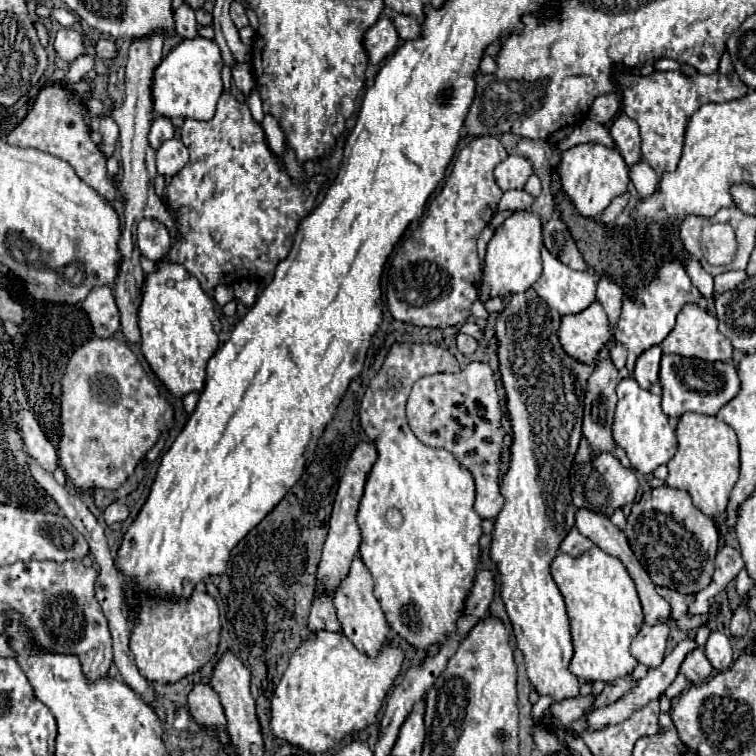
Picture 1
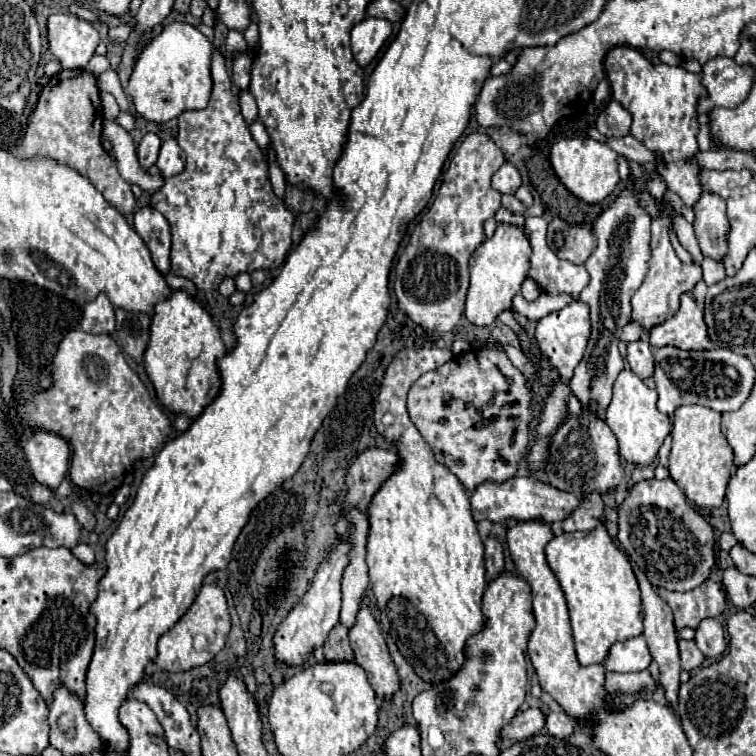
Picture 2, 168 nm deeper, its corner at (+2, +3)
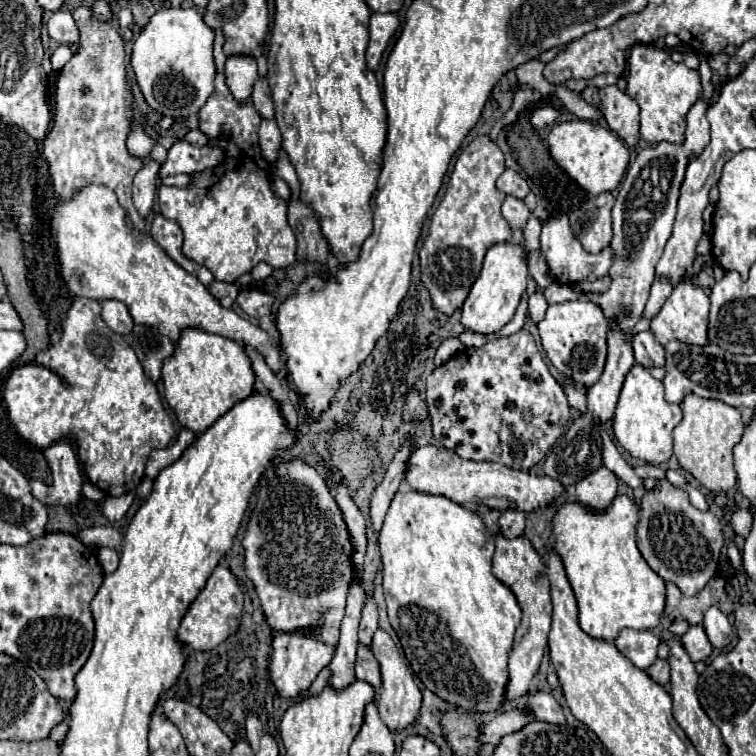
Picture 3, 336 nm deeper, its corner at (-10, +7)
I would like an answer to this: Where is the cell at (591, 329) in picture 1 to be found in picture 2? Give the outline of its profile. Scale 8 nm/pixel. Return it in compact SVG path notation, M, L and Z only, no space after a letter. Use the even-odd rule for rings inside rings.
M580 299L568 303L564 309L538 321L536 339L542 347L542 351L550 357L552 365L558 369L558 373L564 375L566 379L572 379L576 365L582 361L582 355L584 355L584 349L586 349L586 343L590 337L590 325L592 325L590 323L590 309Z

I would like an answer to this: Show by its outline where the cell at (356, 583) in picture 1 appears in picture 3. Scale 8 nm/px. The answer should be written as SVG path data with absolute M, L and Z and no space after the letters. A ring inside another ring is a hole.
M382 629L376 631L374 641L372 641L372 653L374 653L374 657L378 659L380 669L382 669L382 689L378 691L378 699L376 699L378 711L380 711L380 719L388 725L388 729L390 729L392 733L402 731L402 729L406 729L408 725L412 725L414 719L418 717L418 713L420 713L420 703L422 703L422 693L420 693L418 685L416 685L414 679L412 679L412 671L410 671L408 665L404 663L404 659L402 659L402 655L400 655L398 647L394 645L392 637L390 637L386 631L382 631Z

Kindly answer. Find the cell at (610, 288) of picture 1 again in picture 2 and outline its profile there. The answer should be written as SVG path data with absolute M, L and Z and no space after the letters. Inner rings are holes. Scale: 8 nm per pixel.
M646 177L632 179L620 197L610 203L602 215L594 223L596 233L596 249L590 259L584 263L586 271L590 273L590 283L582 289L580 299L590 305L590 319L592 319L592 335L588 339L586 353L578 367L574 369L574 377L570 379L570 389L578 397L582 405L604 413L612 401L612 385L618 373L624 369L624 359L618 353L620 333L622 327L628 323L630 313L630 297L640 287L648 259L650 259L650 223L652 219L646 215L644 209L634 199L634 193L644 187Z

